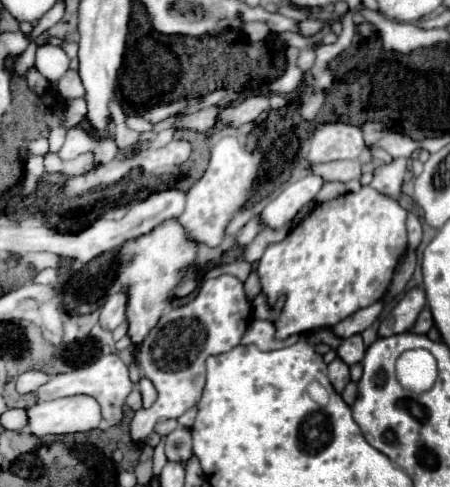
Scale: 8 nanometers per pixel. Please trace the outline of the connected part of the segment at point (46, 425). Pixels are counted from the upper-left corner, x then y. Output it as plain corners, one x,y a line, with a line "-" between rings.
83,395
37,403
27,409
27,427
23,431
35,437
43,437
49,433
63,435
97,429
101,423
101,415
93,415
95,411
101,413
99,403
93,397

